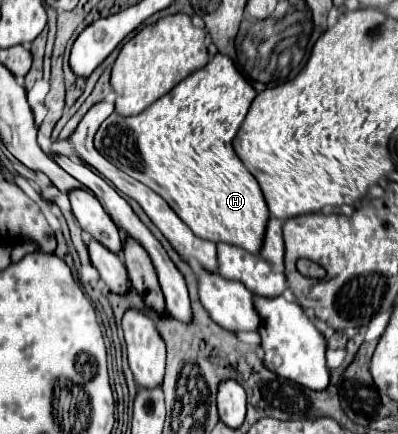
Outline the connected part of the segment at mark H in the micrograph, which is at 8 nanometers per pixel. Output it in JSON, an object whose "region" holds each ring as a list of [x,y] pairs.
{"region":[[[216,53],[202,69],[190,73],[186,79],[182,79],[182,83],[178,83],[170,93],[160,97],[140,115],[120,117],[118,113],[112,113],[100,125],[94,147],[112,165],[156,191],[198,237],[214,243],[222,241],[238,245],[250,253],[258,253],[268,221],[268,207],[256,179],[246,171],[232,149],[232,139],[254,97],[254,87],[232,59]]]}

